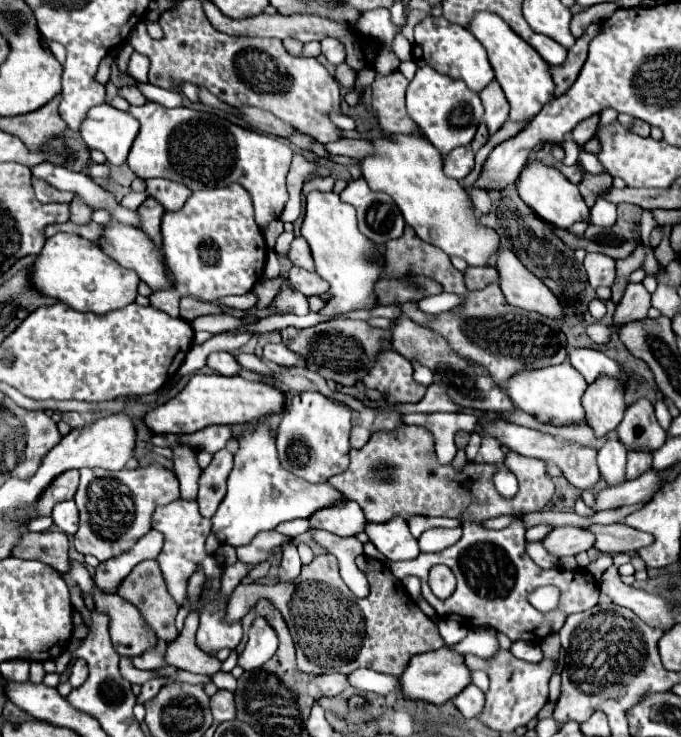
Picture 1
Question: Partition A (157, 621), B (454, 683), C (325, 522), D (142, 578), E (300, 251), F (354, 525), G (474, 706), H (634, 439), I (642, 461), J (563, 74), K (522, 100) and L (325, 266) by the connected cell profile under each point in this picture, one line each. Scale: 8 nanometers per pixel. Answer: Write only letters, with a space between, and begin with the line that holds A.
A D
B
C F
E
G
H
I
J
K
L

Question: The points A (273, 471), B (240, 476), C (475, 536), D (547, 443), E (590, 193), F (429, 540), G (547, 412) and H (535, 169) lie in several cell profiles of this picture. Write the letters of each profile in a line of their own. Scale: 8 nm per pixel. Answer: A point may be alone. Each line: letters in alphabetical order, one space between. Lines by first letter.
A B
C
D
E
F
G
H

